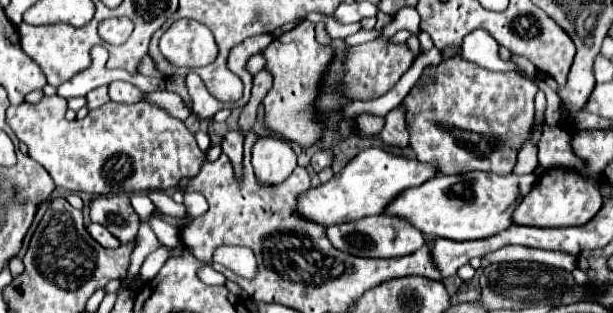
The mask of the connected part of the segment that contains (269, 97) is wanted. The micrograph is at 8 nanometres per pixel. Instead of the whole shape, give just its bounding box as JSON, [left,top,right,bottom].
[261,21,331,147]

